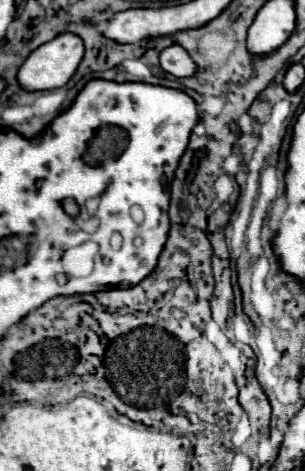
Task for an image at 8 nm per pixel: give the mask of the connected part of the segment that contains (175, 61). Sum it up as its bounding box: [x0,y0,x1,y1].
[160,44,196,78]

